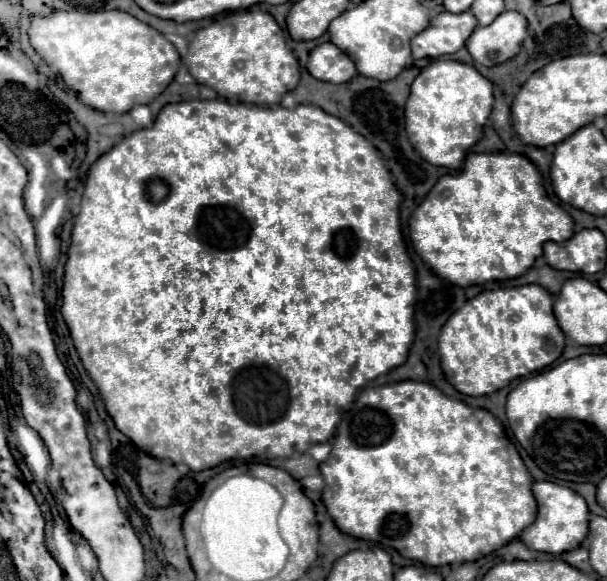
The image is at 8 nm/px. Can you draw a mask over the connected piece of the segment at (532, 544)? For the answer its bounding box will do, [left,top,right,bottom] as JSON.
[521,482,589,554]

